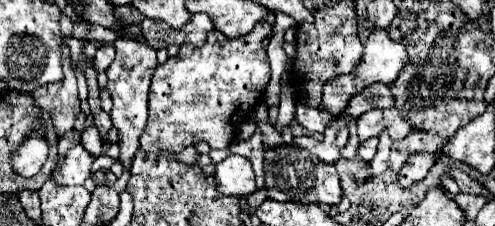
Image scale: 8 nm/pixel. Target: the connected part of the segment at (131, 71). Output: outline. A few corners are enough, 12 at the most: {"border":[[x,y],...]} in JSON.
{"border":[[118,38],[110,118],[128,168],[148,118],[156,50]]}

